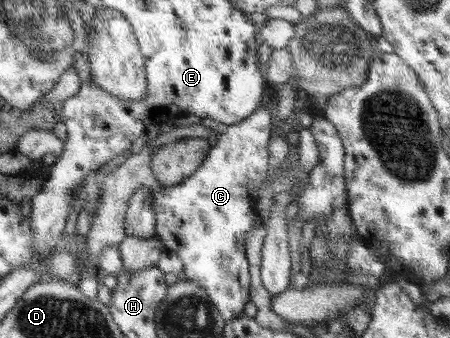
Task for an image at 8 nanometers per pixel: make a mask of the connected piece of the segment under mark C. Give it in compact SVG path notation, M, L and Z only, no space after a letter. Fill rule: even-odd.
M273 97L263 101L249 117L238 124L226 126L219 135L217 144L209 150L205 161L187 179L179 185L166 187L160 191L152 191L153 211L155 212L156 234L161 238L166 251L175 251L183 263L183 271L187 279L197 282L206 295L210 297L214 307L226 322L240 319L245 315L246 306L250 302L250 269L245 251L245 234L261 224L251 199L257 199L257 193L267 176L269 161L269 129L273 115L271 106Z

